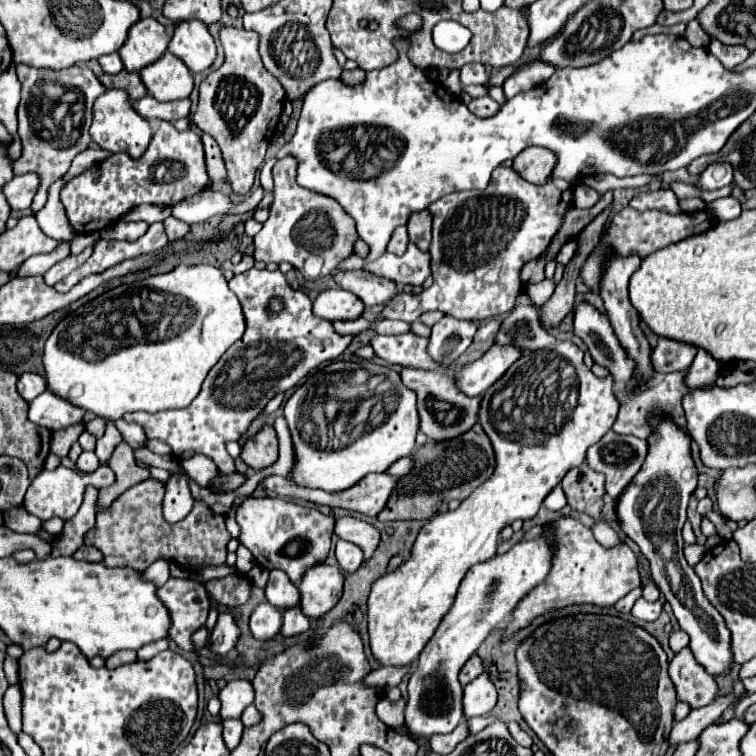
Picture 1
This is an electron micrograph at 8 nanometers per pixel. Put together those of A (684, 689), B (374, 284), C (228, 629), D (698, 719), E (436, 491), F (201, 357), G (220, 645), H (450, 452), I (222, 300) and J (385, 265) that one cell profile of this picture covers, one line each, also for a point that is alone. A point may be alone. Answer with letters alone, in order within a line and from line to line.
A
B
C G
D
E H
F I
J

